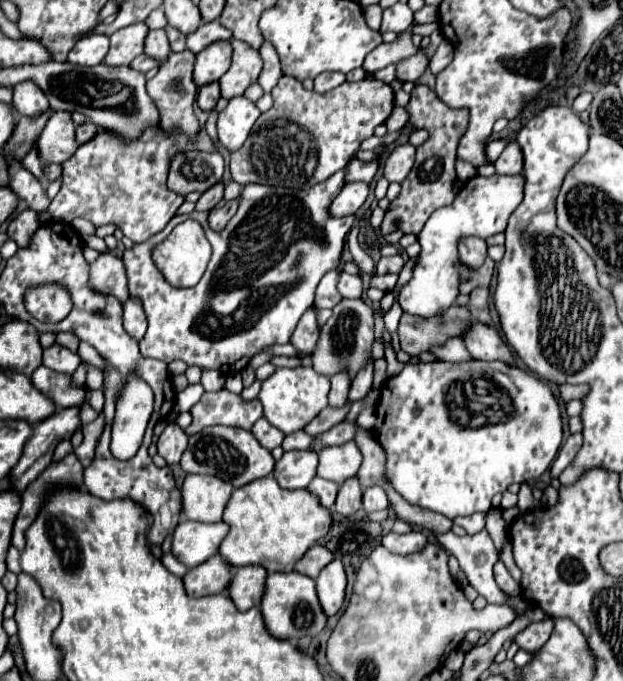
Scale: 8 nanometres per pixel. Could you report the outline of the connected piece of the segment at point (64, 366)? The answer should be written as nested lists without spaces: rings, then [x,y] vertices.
[[[53,344],[53,346],[43,350],[43,366],[51,368],[59,374],[73,374],[79,364],[81,364],[79,354],[67,350],[59,344]]]

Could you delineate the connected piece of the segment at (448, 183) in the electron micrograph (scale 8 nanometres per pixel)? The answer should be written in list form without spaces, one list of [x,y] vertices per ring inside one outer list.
[[[417,84],[413,88],[411,100],[405,106],[405,110],[409,112],[409,124],[413,128],[427,130],[431,136],[429,136],[429,140],[425,144],[421,144],[417,148],[417,160],[415,160],[413,170],[409,172],[409,176],[401,184],[403,186],[401,196],[391,202],[389,210],[385,214],[385,220],[381,224],[383,234],[391,234],[395,230],[403,230],[405,234],[419,234],[421,228],[425,226],[427,218],[437,208],[447,206],[447,204],[451,204],[455,200],[453,180],[455,180],[457,144],[459,144],[463,132],[467,130],[467,122],[469,122],[469,112],[465,108],[463,110],[451,110],[425,84]]]

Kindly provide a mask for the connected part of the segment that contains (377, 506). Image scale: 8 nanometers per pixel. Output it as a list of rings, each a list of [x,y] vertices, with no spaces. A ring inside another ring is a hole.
[[[369,486],[363,492],[363,508],[365,512],[375,512],[375,510],[385,510],[389,508],[389,498],[381,486]]]

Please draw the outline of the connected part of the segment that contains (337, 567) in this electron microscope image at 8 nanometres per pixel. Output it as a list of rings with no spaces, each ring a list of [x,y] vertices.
[[[333,560],[321,574],[317,576],[317,598],[321,602],[321,608],[327,616],[333,616],[341,610],[343,598],[345,598],[345,570],[339,560]]]

